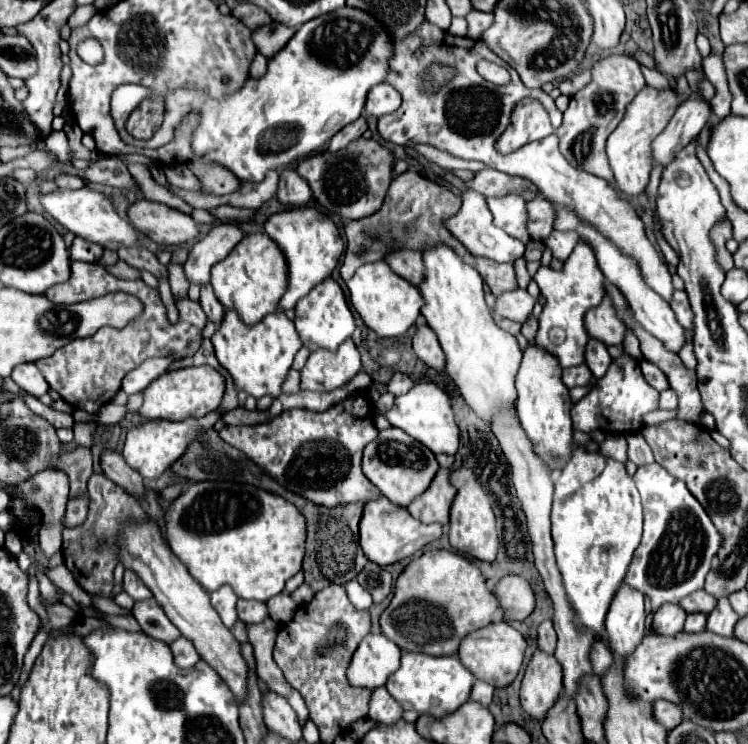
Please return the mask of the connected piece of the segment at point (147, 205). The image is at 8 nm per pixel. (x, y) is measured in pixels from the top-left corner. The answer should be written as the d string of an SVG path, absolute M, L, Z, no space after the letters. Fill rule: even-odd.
M146 199L136 201L128 209L128 217L138 231L142 231L146 237L162 247L190 243L200 233L198 223L190 215Z

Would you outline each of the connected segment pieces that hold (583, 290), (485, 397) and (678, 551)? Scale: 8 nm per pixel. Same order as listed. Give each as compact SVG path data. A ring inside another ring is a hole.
M578 241L578 245L574 247L572 255L564 261L560 271L548 269L548 267L540 267L534 275L534 281L540 287L540 293L544 297L544 309L538 317L540 327L538 327L538 335L536 335L536 345L546 349L550 355L554 355L560 363L560 367L574 367L574 365L582 365L584 363L584 353L586 353L586 345L590 341L590 335L586 333L584 327L584 315L598 307L602 297L604 297L604 275L598 271L598 263L594 263L594 255L590 255L590 247L582 247L582 243ZM552 329L562 329L564 331L564 341L560 339L552 339L550 331Z
M446 243L424 245L422 263L424 279L418 285L424 295L422 315L428 327L436 333L442 351L446 353L446 373L458 385L466 403L478 413L488 425L498 413L500 403L516 401L514 377L522 361L522 349L516 337L502 331L494 321L488 305L484 303L482 277L460 255Z
M658 463L638 467L634 483L644 507L644 535L634 553L624 585L648 597L652 611L658 611L664 603L678 605L682 597L704 587L710 561L722 545L722 535L686 485Z

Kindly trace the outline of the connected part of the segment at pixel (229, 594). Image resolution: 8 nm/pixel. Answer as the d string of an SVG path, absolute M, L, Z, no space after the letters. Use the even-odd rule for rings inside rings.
M220 587L212 595L212 605L220 613L220 619L226 627L232 627L238 621L236 601L238 601L238 597L234 595L234 591L230 591L230 587Z

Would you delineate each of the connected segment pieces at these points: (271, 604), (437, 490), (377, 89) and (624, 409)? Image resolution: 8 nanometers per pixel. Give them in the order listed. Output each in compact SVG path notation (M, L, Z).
M286 591L278 593L278 597L272 597L266 605L268 605L270 617L272 617L276 623L280 623L280 625L292 621L292 617L294 617L294 613L296 613L296 607L298 607L296 601L294 601Z
M440 469L432 479L430 487L408 505L408 511L422 523L446 525L454 495L456 487L450 483L450 469Z
M378 83L370 89L368 99L366 99L366 113L372 117L380 117L386 113L392 113L400 107L400 93L388 85L388 83Z
M622 355L620 359L612 361L610 371L594 383L590 393L582 397L578 403L574 403L572 407L574 429L584 433L592 433L596 429L604 433L638 431L642 427L642 417L658 409L658 399L660 393L642 379L642 373L638 371L638 361L632 359L630 355Z

